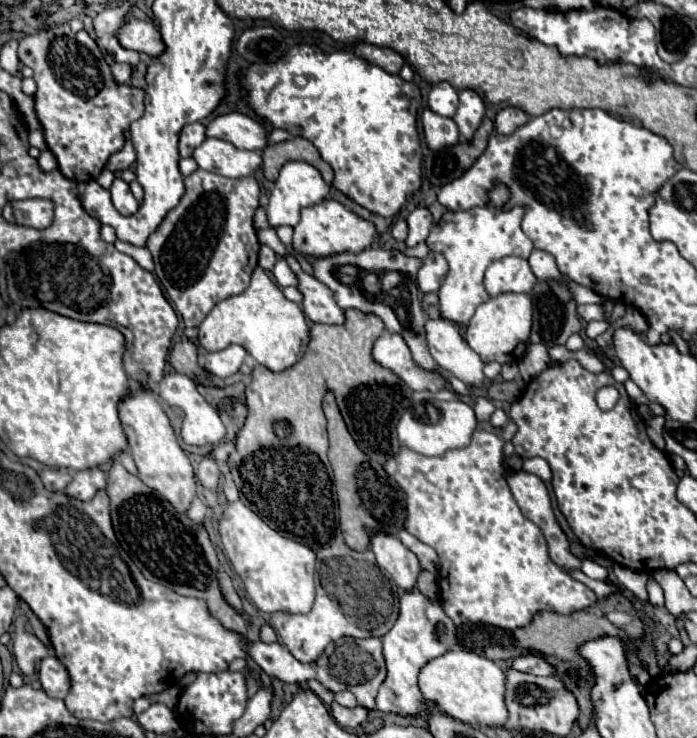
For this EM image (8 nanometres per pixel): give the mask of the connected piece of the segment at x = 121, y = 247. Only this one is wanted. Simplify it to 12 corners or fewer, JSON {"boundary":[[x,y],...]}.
{"boundary":[[119,240],[114,246],[133,257],[141,267],[153,272],[155,265],[147,247]]}

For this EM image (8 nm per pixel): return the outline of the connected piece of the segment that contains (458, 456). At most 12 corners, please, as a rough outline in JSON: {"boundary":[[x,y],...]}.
{"boundary":[[501,437],[383,465],[455,625],[597,601],[509,491]]}

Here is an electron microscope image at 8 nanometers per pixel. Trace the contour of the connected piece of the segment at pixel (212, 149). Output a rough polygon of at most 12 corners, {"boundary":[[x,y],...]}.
{"boundary":[[205,139],[193,151],[201,169],[245,177],[261,153],[237,149],[225,139]]}

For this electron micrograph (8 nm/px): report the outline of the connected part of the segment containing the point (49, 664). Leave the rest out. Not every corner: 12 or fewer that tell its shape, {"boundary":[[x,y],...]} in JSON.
{"boundary":[[57,657],[39,665],[39,683],[53,699],[69,691],[69,673]]}

